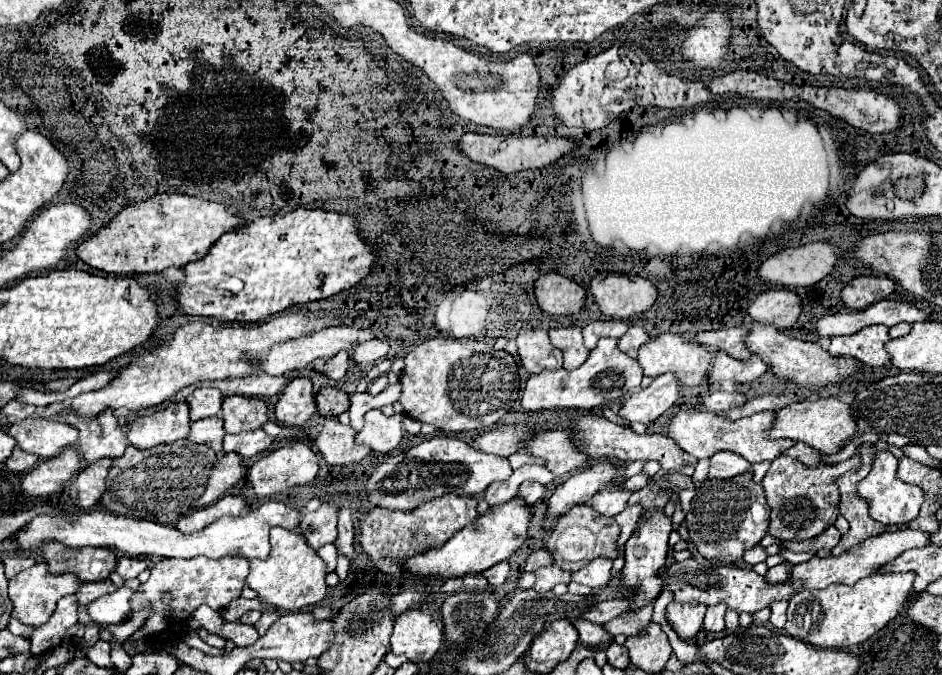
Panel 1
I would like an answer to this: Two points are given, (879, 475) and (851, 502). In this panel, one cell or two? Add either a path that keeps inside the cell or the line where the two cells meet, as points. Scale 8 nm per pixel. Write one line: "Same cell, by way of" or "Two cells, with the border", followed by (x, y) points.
Two cells, with the border (879, 451), (875, 453), (875, 460), (870, 473), (859, 483), (859, 489), (861, 497), (866, 499), (869, 504), (870, 516), (876, 522), (887, 525)

